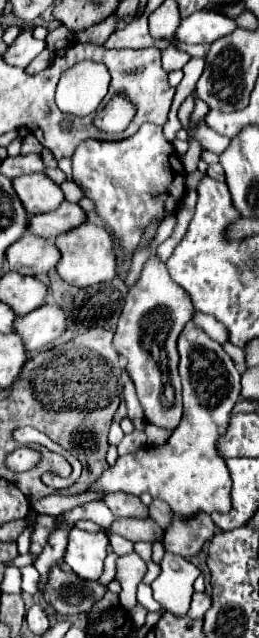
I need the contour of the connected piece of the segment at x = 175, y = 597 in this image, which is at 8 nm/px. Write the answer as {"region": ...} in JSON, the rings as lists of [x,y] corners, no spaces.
{"region":[[[165,553],[161,561],[161,575],[151,583],[153,599],[173,615],[185,615],[189,611],[193,581],[199,577],[199,569],[181,555]]]}

